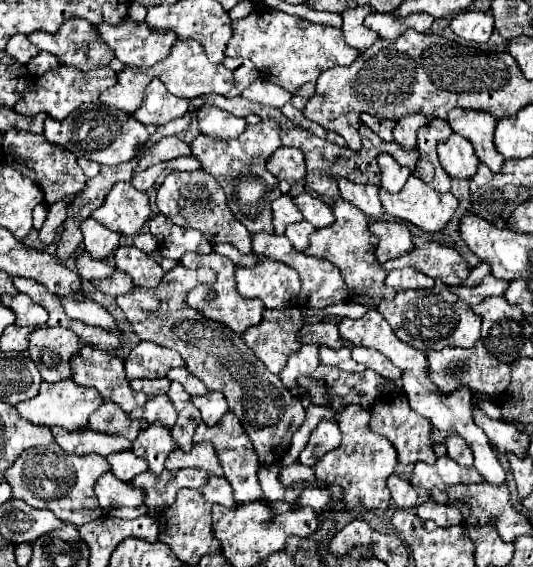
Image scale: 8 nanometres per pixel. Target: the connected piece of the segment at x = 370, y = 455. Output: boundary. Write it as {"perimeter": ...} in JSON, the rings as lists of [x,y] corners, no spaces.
{"perimeter":[[[350,404],[350,408],[338,412],[338,424],[342,430],[342,442],[338,448],[334,448],[334,452],[328,452],[318,460],[318,464],[314,466],[316,476],[342,488],[340,502],[344,508],[348,508],[350,516],[356,518],[364,512],[386,512],[390,502],[390,490],[386,488],[386,480],[398,464],[394,446],[390,444],[390,440],[370,430],[370,412],[366,408]]]}

